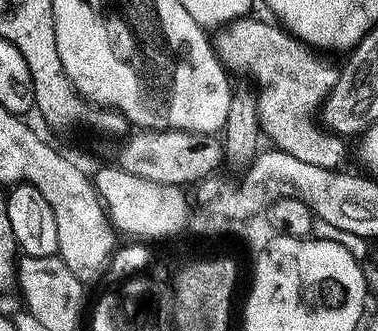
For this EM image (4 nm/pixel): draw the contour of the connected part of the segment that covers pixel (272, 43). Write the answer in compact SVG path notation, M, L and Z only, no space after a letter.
M249 17L240 19L237 23L230 23L227 27L219 28L214 35L216 55L224 62L225 67L233 76L255 75L261 87L257 92L260 130L267 140L269 138L274 141L273 146L277 150L293 155L302 163L339 171L343 166L342 163L348 159L347 145L349 144L339 136L324 130L316 121L315 124L312 119L316 119L321 112L322 106L335 89L341 72L338 67L335 68L324 61L325 58L313 48L293 38L285 28L274 25L258 21L256 17Z

